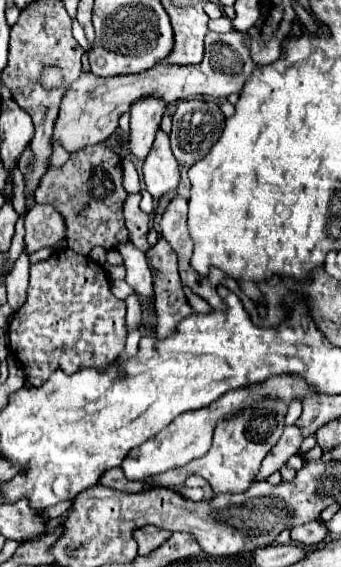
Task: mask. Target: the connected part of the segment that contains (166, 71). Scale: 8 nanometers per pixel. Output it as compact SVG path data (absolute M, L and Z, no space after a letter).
M207 32L203 62L195 66L169 66L159 62L155 68L131 76L97 78L91 72L81 74L81 78L73 82L73 86L69 86L63 94L59 118L53 130L53 140L61 140L67 152L75 152L89 144L99 144L117 130L117 120L121 118L121 114L129 112L133 102L145 96L157 96L163 102L171 104L177 100L191 100L193 96L227 98L229 94L239 94L245 84L245 78L249 78L249 74L255 70L255 64L249 56L249 48L243 42L243 32Z

